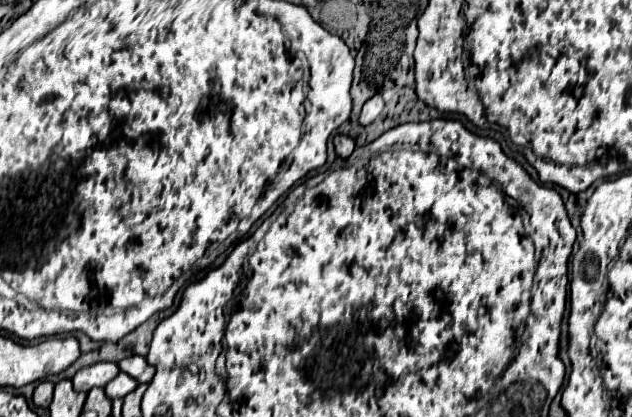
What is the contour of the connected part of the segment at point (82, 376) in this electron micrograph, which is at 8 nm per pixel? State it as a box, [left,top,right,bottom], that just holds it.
[73,361,119,391]

